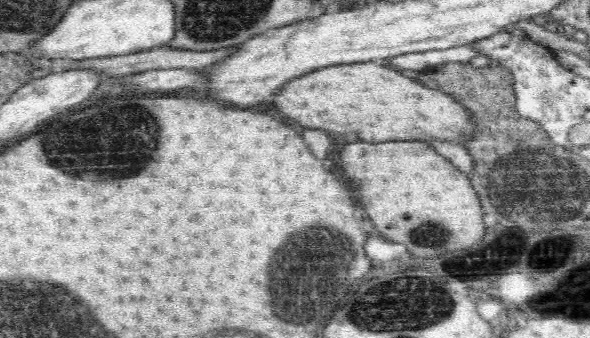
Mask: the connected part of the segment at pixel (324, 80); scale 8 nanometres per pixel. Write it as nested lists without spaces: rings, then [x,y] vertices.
[[[380,61],[340,64],[320,68],[290,80],[273,95],[273,108],[281,116],[289,116],[303,128],[321,128],[337,134],[357,134],[363,141],[377,144],[389,141],[447,141],[465,145],[478,131],[469,120],[470,111],[452,96],[427,88],[415,79],[405,77],[395,69],[384,67]]]

